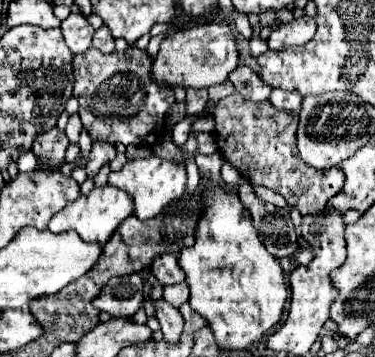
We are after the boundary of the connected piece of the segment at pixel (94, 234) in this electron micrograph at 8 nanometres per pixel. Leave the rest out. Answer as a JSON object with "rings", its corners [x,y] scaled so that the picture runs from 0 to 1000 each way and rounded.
{"rings":[[[251,524],[240,535],[240,546],[213,546],[213,557],[203,557],[197,569],[187,569],[181,580],[171,580],[171,591],[155,591],[133,625],[128,625],[128,641],[139,653],[171,653],[171,647],[187,647],[197,641],[224,675],[235,681],[267,681],[277,686],[299,653],[309,647],[309,636],[341,608],[352,602],[352,557],[341,557],[341,546],[309,524]]]}

